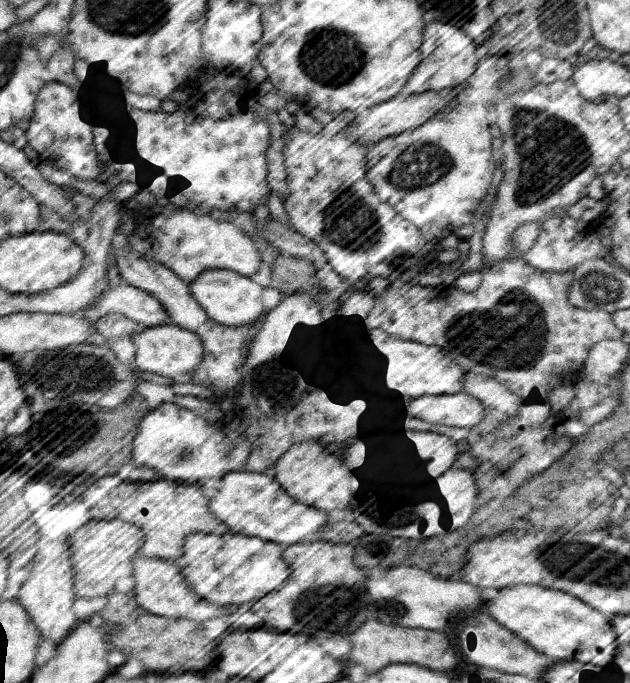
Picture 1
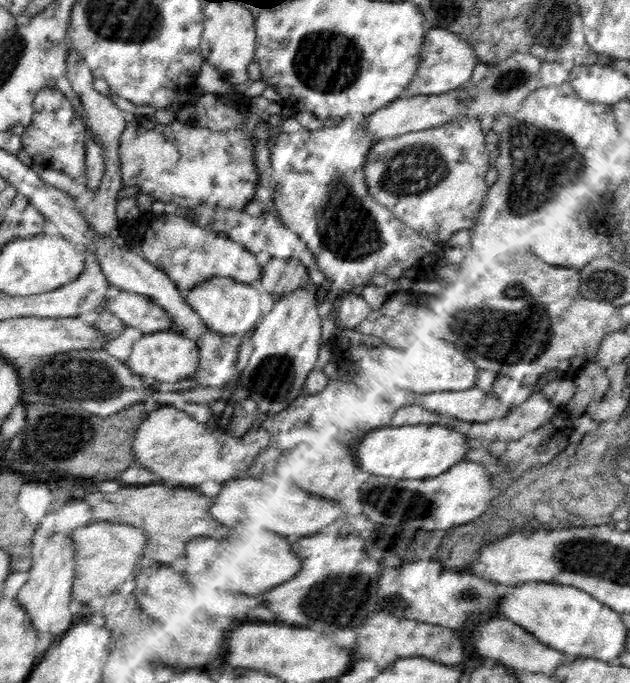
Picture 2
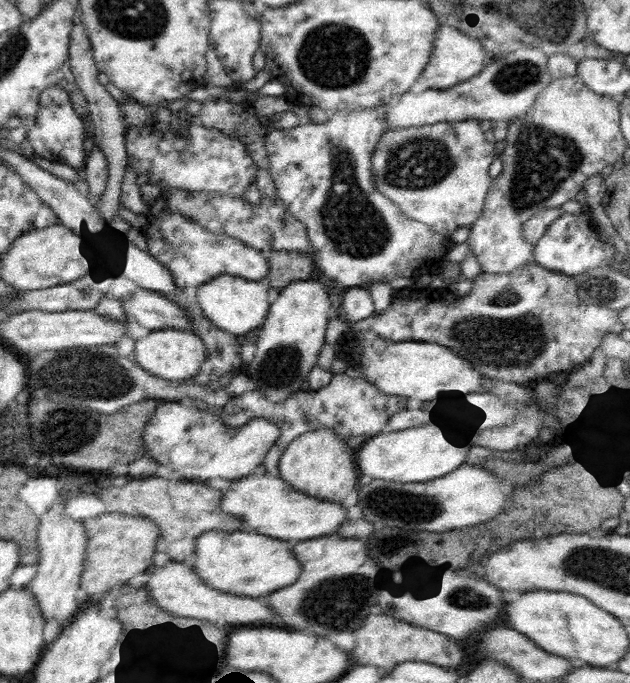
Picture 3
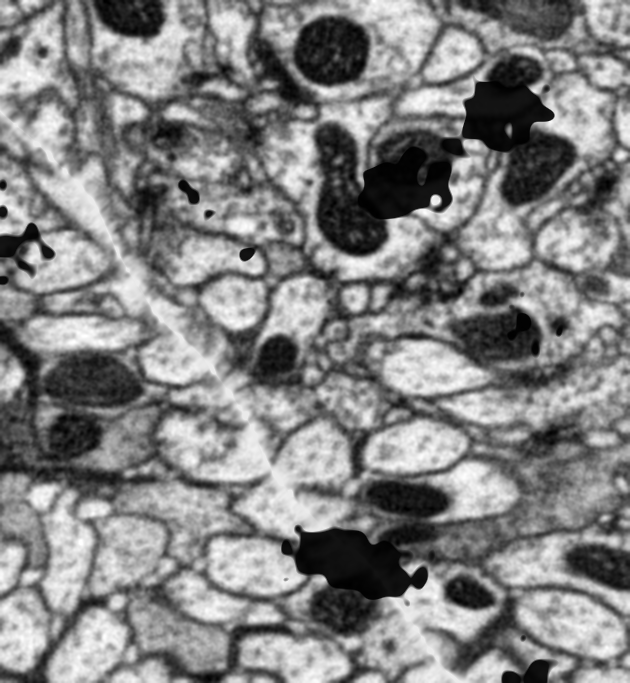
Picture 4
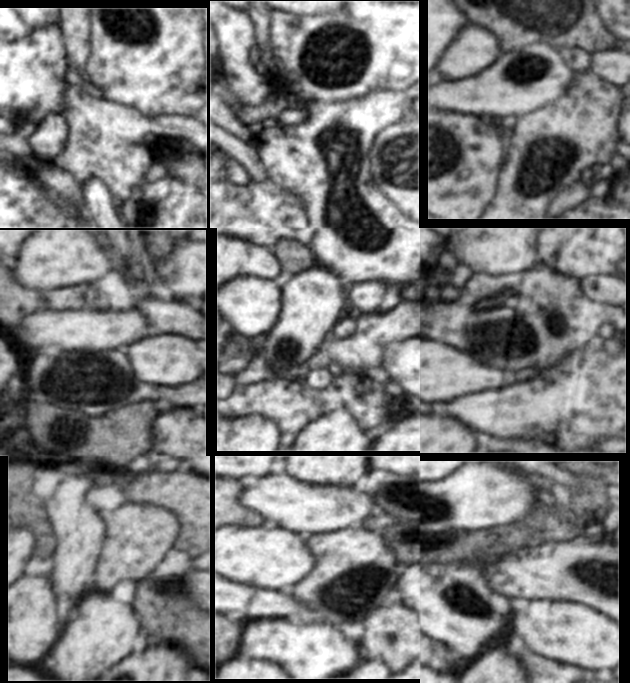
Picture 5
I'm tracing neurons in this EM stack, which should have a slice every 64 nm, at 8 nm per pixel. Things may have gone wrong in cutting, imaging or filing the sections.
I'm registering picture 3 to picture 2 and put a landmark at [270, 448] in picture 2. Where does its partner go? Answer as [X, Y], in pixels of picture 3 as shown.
[274, 442]

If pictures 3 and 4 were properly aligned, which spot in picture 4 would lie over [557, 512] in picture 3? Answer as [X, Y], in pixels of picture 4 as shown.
[553, 507]

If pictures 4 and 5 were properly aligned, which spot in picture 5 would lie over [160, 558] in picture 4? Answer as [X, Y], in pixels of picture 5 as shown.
[164, 551]

